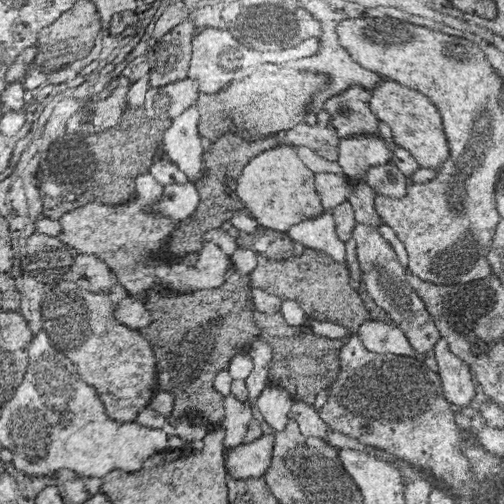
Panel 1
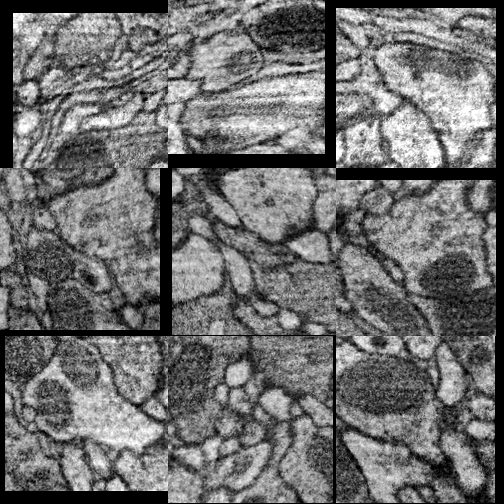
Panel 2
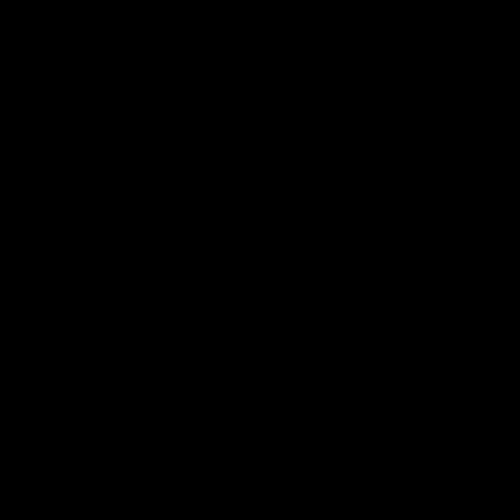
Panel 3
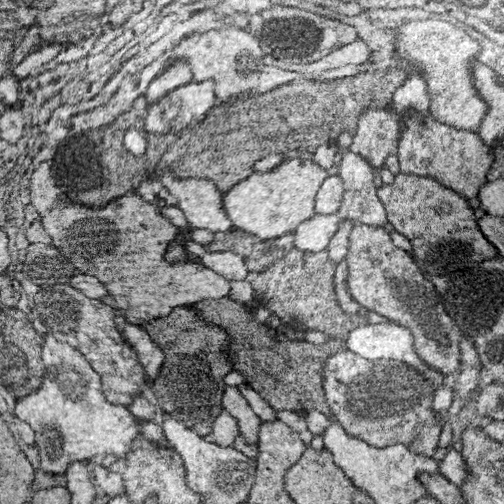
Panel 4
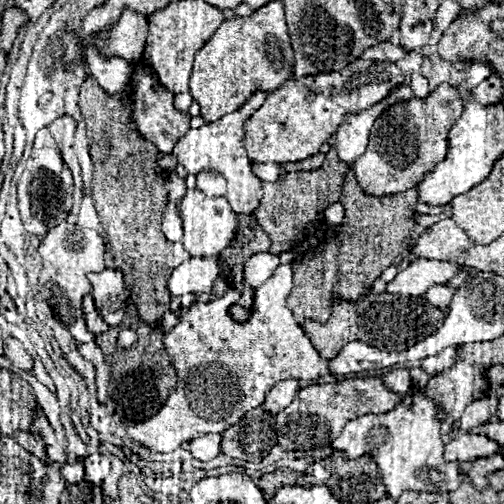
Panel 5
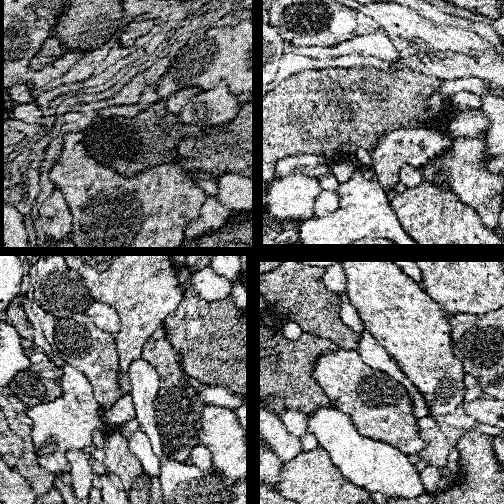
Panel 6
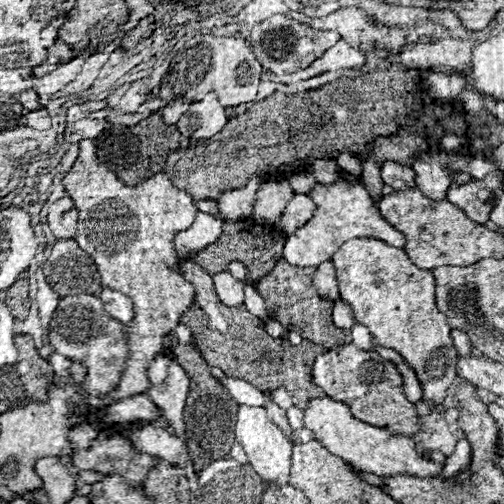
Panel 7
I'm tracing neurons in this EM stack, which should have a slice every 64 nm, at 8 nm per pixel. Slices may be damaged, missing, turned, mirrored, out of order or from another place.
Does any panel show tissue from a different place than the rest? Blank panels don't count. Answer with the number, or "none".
none

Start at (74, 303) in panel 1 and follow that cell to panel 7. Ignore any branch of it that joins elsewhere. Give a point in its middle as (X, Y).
(81, 332)

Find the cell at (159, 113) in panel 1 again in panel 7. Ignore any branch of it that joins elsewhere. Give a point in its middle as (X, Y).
(204, 120)

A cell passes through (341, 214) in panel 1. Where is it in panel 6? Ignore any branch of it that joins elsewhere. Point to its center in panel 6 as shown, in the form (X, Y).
(335, 280)

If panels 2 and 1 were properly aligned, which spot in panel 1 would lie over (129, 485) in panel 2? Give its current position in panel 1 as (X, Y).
(118, 503)

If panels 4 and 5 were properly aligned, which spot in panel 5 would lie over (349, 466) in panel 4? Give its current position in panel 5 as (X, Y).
(468, 178)

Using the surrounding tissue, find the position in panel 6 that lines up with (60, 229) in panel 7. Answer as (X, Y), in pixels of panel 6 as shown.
(57, 231)

